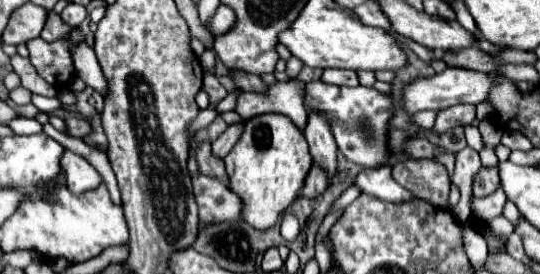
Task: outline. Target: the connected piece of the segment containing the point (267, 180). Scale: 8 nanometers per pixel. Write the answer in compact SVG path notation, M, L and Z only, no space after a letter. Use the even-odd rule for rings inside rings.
M263 113L263 115L249 119L241 141L225 157L225 169L227 169L227 177L229 177L227 187L235 195L239 195L239 199L243 203L243 211L239 217L245 223L251 223L251 227L255 227L257 231L267 231L267 229L275 227L279 221L279 215L283 215L285 209L299 197L299 191L305 183L305 177L307 177L311 165L313 165L313 159L309 155L305 135L291 123L291 119L287 119L285 115L279 115L279 113Z

